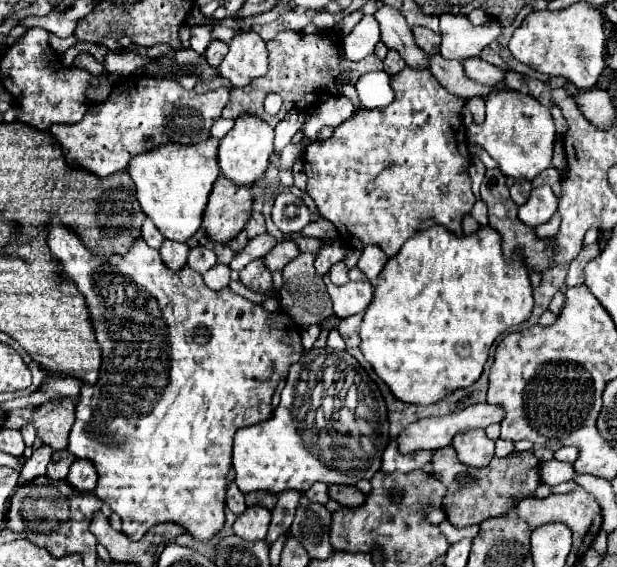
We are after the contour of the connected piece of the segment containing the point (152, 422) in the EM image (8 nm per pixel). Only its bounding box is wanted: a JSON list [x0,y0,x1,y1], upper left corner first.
[48,216,304,542]

